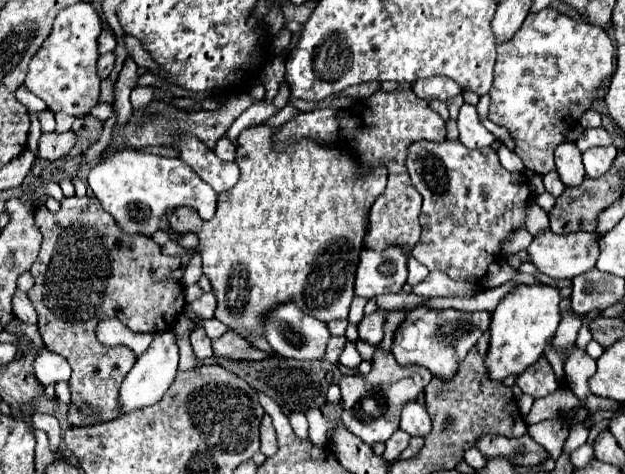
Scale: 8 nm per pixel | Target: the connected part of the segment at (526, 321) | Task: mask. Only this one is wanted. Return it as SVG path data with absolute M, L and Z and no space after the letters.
M517 286L493 312L493 320L489 326L489 350L485 356L489 378L495 382L503 382L507 376L523 374L531 364L535 364L553 338L561 314L559 314L561 296L553 286Z

